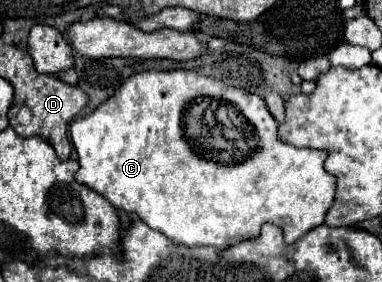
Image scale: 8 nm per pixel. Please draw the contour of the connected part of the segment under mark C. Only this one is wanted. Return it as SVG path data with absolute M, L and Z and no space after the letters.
M183 69L145 71L145 73L129 77L129 81L125 81L125 85L121 85L121 89L113 97L109 97L109 101L105 101L105 105L99 105L91 115L71 123L71 139L73 139L73 145L77 149L79 165L81 165L81 169L75 173L75 181L81 185L87 185L89 189L93 189L101 197L105 197L111 203L111 207L115 207L117 211L131 215L131 217L137 217L145 225L149 225L151 229L163 233L175 245L229 249L231 245L237 245L241 241L257 239L263 223L273 223L273 225L281 227L285 243L289 245L289 243L301 239L307 231L323 225L327 211L331 209L333 199L335 199L337 177L327 173L323 167L325 159L327 159L327 151L299 149L291 143L285 143L279 137L279 123L269 113L269 109L261 97L245 95L243 89L229 87L229 85L225 85L213 77L205 77L205 75L199 75L195 71L183 71Z

